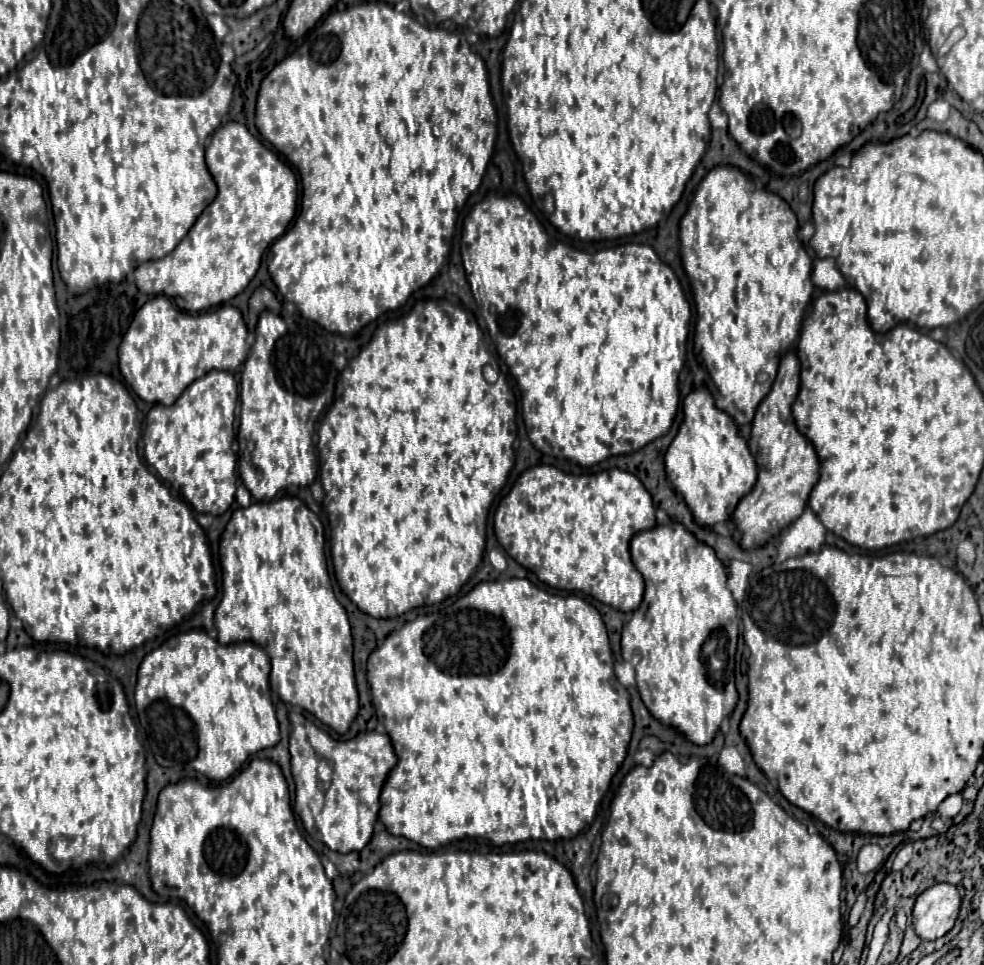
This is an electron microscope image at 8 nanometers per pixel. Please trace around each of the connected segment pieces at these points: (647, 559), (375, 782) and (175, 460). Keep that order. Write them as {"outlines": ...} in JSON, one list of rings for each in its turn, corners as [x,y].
{"outlines":[[[[680,523],[658,525],[658,527],[650,529],[650,531],[638,533],[630,543],[630,553],[632,553],[632,561],[636,565],[636,569],[644,577],[646,591],[644,591],[644,601],[642,601],[640,609],[636,609],[632,619],[624,625],[624,631],[622,631],[622,657],[624,657],[624,661],[630,661],[632,653],[640,651],[642,659],[636,665],[636,687],[638,687],[638,693],[640,693],[646,709],[652,713],[652,717],[658,719],[662,725],[670,725],[674,731],[684,735],[694,745],[710,745],[714,741],[722,721],[732,715],[732,711],[736,709],[736,703],[738,703],[738,691],[736,691],[736,685],[734,685],[734,655],[736,655],[736,643],[738,643],[738,613],[736,613],[736,603],[732,599],[732,593],[726,587],[728,575],[724,571],[724,565],[720,563],[720,559],[716,557],[712,547],[708,547],[704,543],[698,543]]],[[[290,713],[292,777],[296,783],[294,809],[304,829],[332,851],[362,851],[372,835],[380,811],[380,791],[392,767],[398,763],[390,737],[380,731],[360,733],[350,741],[334,741],[300,713]]],[[[210,371],[186,387],[172,407],[154,405],[146,417],[142,435],[146,462],[198,513],[222,515],[234,503],[236,455],[232,451],[232,423],[236,403],[236,377],[228,371]]]]}

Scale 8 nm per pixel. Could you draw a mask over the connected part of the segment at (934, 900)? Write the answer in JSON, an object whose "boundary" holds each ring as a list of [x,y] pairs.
{"boundary":[[[936,883],[918,895],[912,917],[914,929],[922,941],[944,937],[960,915],[962,897],[956,885]]]}

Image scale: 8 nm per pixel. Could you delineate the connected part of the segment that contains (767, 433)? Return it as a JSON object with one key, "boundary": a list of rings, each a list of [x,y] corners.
{"boundary":[[[788,351],[778,367],[778,377],[772,385],[772,391],[758,405],[752,433],[750,433],[750,451],[758,465],[758,481],[754,489],[738,503],[732,521],[742,531],[740,545],[744,549],[754,549],[764,545],[770,537],[778,535],[786,525],[798,519],[808,503],[808,495],[818,481],[820,461],[812,443],[796,429],[792,417],[792,403],[798,395],[800,385],[800,361],[794,351]]]}

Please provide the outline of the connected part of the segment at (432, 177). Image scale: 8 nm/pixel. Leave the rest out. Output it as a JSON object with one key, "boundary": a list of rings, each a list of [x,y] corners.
{"boundary":[[[364,3],[364,5],[358,5],[358,7],[350,7],[346,9],[344,13],[330,13],[320,25],[316,25],[306,37],[304,41],[300,43],[300,47],[290,55],[286,57],[282,63],[278,63],[266,77],[264,81],[260,83],[260,93],[258,93],[258,103],[256,103],[256,127],[258,131],[262,133],[262,137],[266,141],[270,141],[282,155],[288,157],[288,161],[298,169],[300,173],[300,181],[302,181],[302,209],[300,209],[300,215],[294,223],[292,229],[288,229],[278,241],[274,241],[274,245],[270,247],[268,251],[268,271],[278,287],[278,291],[282,293],[282,297],[286,301],[292,301],[302,317],[318,323],[320,327],[324,327],[326,331],[330,333],[338,333],[338,335],[346,335],[346,337],[356,337],[368,323],[376,321],[384,311],[394,311],[394,309],[400,309],[408,297],[426,287],[442,269],[442,265],[446,263],[446,257],[450,255],[450,243],[452,243],[452,235],[454,235],[454,227],[456,227],[456,219],[458,219],[458,213],[464,209],[466,205],[466,199],[480,187],[482,183],[482,177],[486,173],[486,167],[490,163],[490,157],[494,153],[494,141],[496,141],[496,111],[494,111],[494,105],[492,105],[492,97],[490,97],[490,87],[488,87],[488,77],[486,77],[486,67],[484,67],[484,61],[480,55],[472,53],[468,43],[466,43],[466,37],[462,33],[448,33],[444,29],[428,29],[420,23],[416,23],[414,17],[406,15],[406,13],[398,13],[394,7],[386,5],[386,3]]]}

